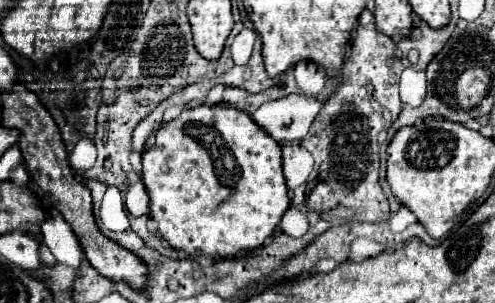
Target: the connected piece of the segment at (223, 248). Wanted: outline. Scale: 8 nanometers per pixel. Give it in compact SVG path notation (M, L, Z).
M231 106L185 108L177 120L157 130L155 140L155 148L143 154L143 184L151 200L151 218L175 250L231 258L241 250L259 248L271 236L289 208L289 190L281 172L281 146L251 122L249 114Z

